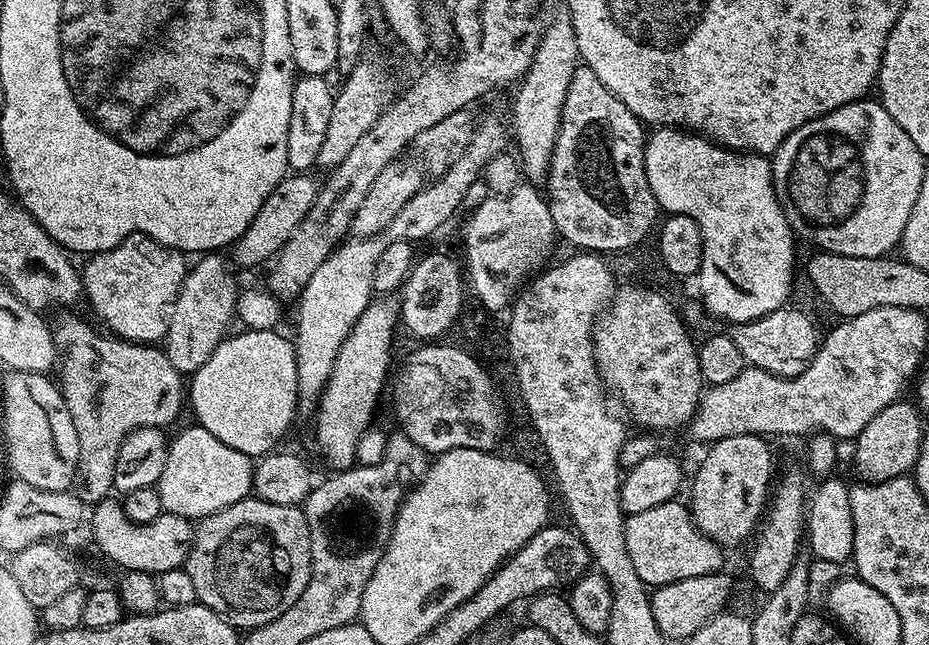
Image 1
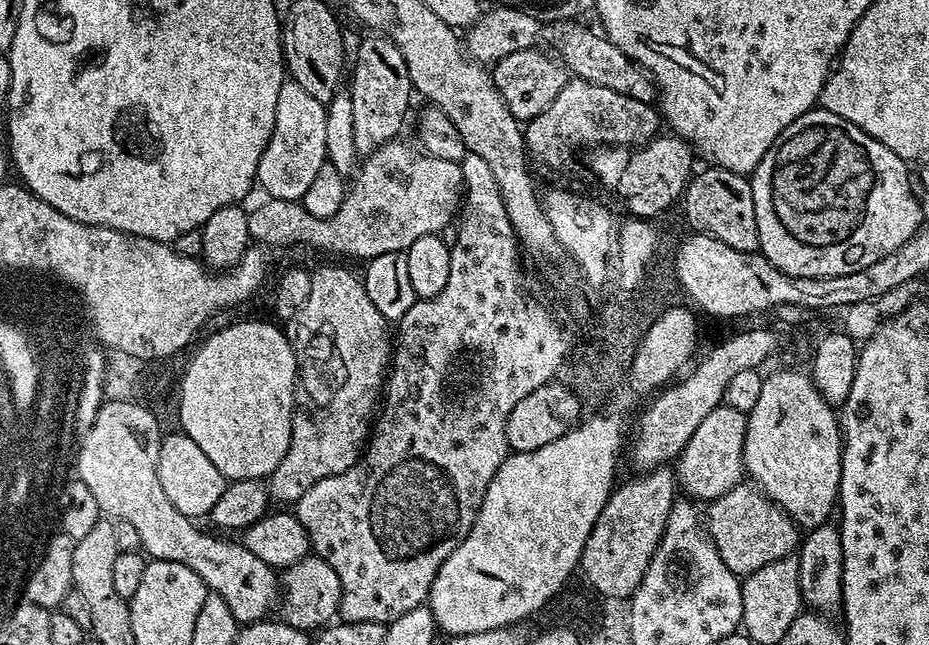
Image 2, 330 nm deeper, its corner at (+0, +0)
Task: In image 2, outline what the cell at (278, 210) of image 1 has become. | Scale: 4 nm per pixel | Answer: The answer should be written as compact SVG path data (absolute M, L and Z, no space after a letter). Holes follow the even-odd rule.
M368 34L356 52L356 65L351 65L350 91L354 102L354 142L356 155L366 158L378 150L378 146L397 139L408 116L408 103L414 100L414 89L402 58L402 50L394 46L389 36Z

